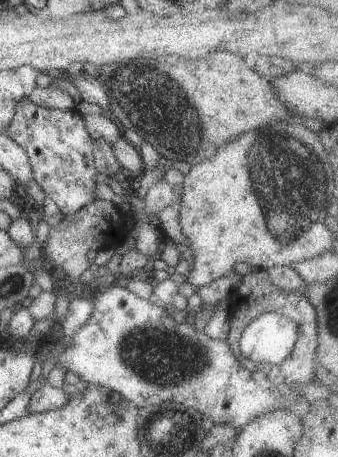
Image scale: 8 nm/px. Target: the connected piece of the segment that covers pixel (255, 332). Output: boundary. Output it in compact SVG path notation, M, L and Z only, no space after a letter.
M261 311L244 327L238 349L255 366L277 365L290 354L297 331L292 319L277 312Z

